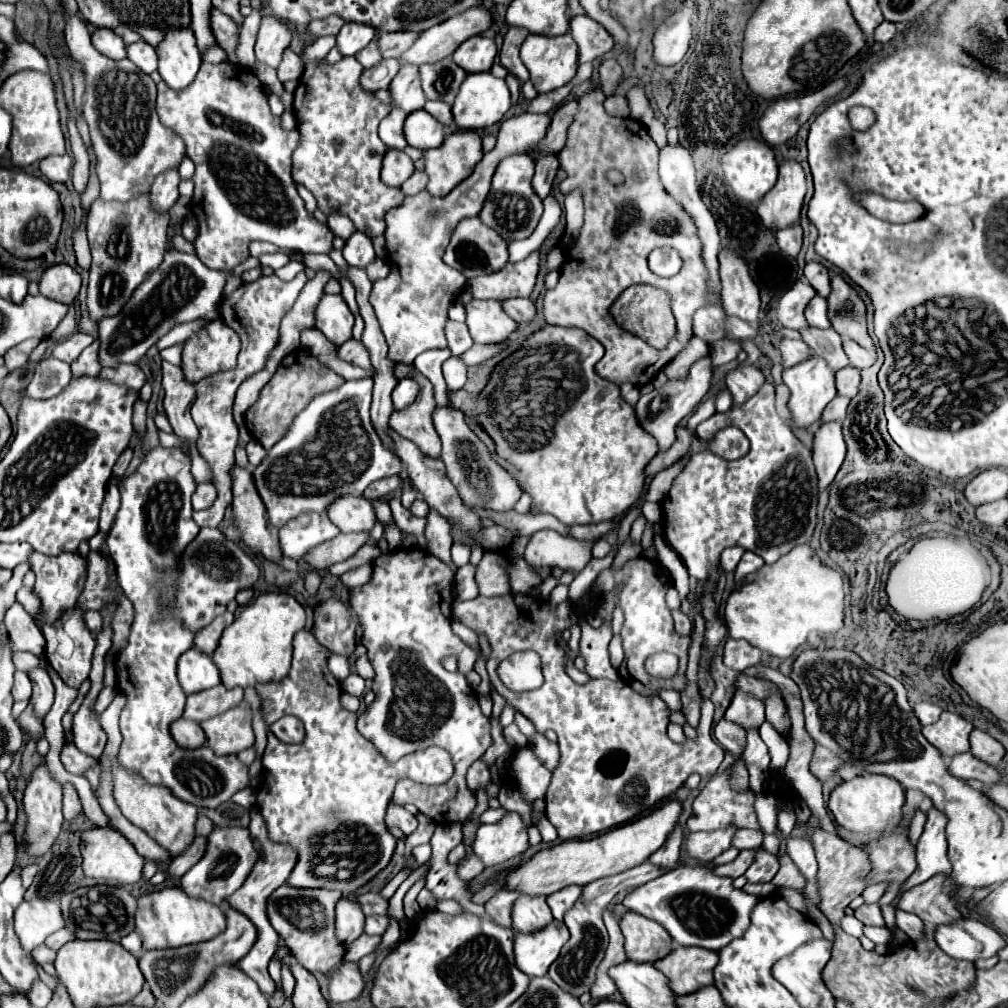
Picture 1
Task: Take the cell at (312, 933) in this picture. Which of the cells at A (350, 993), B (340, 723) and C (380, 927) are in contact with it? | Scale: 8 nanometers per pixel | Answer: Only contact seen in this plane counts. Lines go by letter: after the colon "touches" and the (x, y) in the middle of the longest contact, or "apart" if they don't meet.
A: touches (336, 967)
B: touches (313, 888)
C: apart

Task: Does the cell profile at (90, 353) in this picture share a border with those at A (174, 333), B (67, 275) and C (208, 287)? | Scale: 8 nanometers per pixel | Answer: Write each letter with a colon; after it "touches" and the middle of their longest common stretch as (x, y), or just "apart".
A: apart
B: apart
C: touches (97, 353)

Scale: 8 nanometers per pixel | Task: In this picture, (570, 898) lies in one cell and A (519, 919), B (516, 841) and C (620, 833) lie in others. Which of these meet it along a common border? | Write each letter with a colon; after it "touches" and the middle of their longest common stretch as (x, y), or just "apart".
A: touches (549, 907)
B: apart
C: touches (565, 887)

